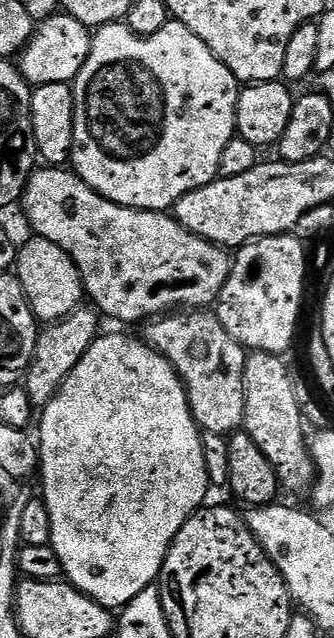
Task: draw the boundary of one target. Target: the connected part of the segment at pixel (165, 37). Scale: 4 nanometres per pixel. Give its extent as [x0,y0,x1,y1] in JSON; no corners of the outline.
[70,18,240,212]

